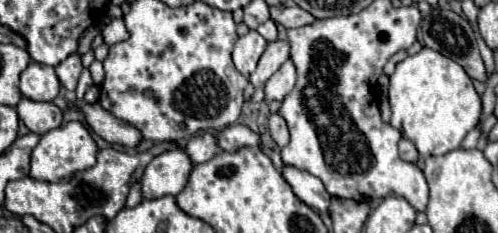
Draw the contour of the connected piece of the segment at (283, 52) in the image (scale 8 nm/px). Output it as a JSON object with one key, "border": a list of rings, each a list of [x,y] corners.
{"border":[[[287,40],[269,42],[261,60],[259,60],[259,64],[257,64],[255,74],[251,76],[251,82],[255,86],[263,86],[267,82],[267,78],[271,74],[275,74],[285,60],[289,60],[289,42]]]}

